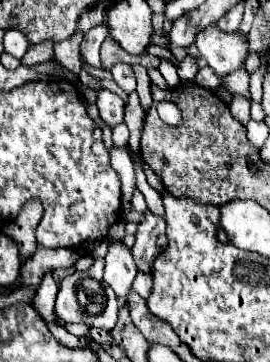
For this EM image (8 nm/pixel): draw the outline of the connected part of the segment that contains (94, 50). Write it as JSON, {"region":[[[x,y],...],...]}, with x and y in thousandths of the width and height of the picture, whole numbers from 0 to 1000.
{"region":[[[367,66],[359,77],[330,83],[330,88],[315,94],[307,116],[300,116],[300,144],[307,144],[315,166],[322,166],[337,182],[352,182],[352,188],[381,188],[374,177],[367,177],[367,127],[374,127],[374,116],[381,116],[396,99],[404,99],[404,94],[396,94],[396,72],[389,72],[389,66]]]}

